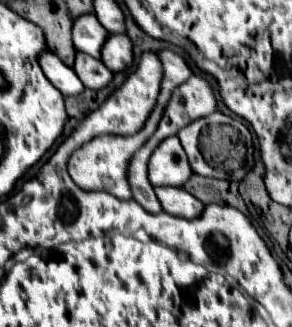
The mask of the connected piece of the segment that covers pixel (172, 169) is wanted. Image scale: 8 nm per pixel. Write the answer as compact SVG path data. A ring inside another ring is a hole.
M178 136L166 138L156 148L148 172L154 186L184 186L192 178L192 166Z

